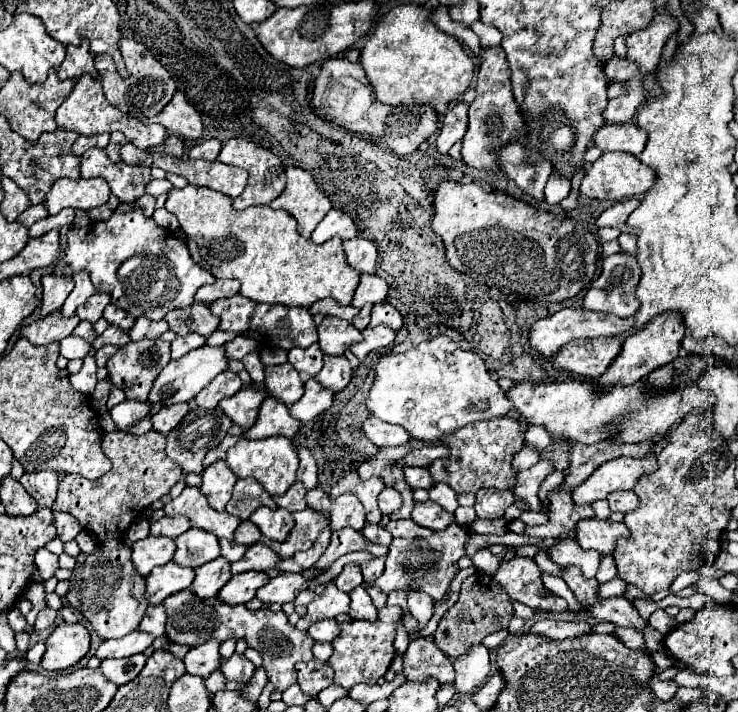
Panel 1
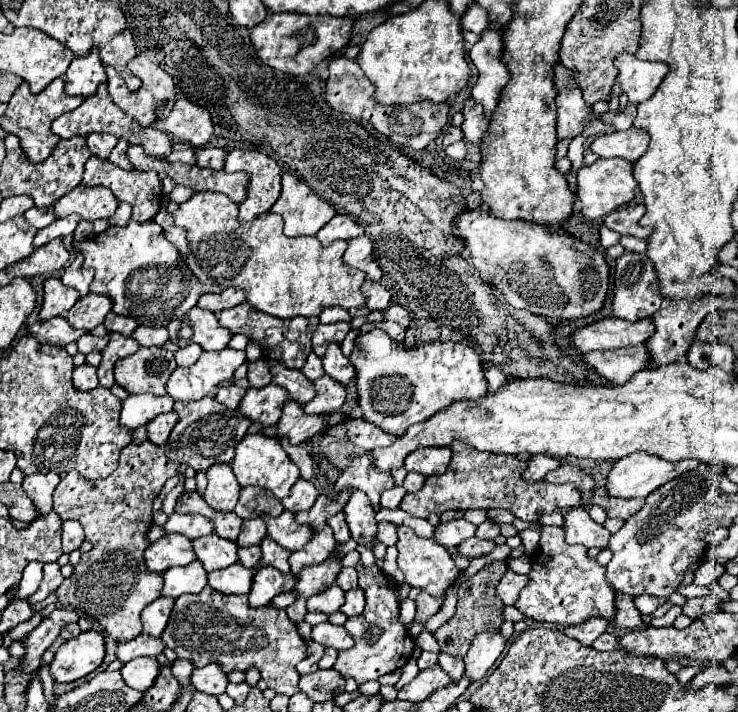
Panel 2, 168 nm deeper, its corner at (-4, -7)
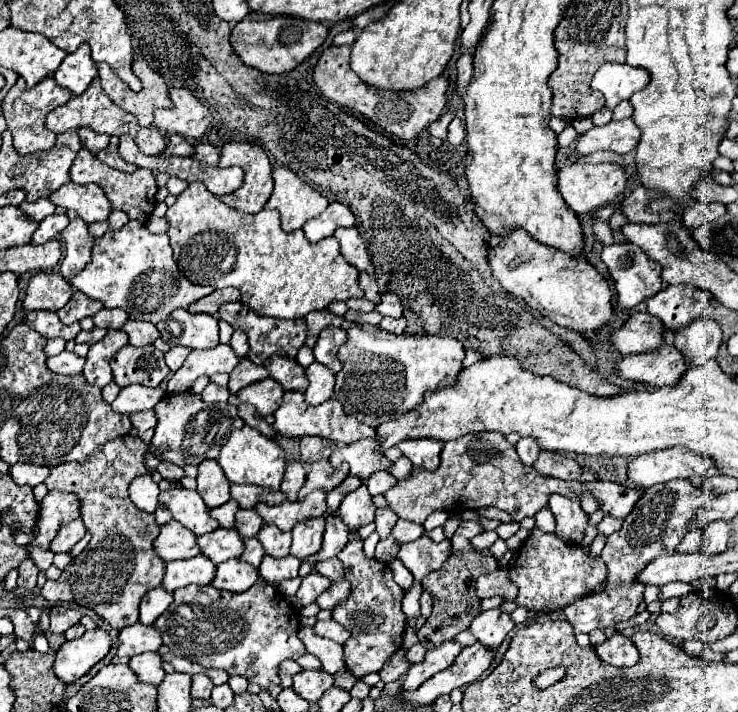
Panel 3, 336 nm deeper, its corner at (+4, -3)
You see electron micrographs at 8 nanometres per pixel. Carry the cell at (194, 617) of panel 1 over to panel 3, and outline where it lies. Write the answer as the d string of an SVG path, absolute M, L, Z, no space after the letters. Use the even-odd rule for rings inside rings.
M257 581L245 593L219 591L211 585L187 585L173 591L171 607L153 623L163 635L163 643L179 657L203 667L223 669L241 675L261 689L279 685L277 669L285 659L305 655L305 645L297 637L301 627L299 611L273 585Z

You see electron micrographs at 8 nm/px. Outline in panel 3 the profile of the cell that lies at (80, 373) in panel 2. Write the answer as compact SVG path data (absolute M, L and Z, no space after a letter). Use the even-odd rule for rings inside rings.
M61 351L55 357L47 357L47 367L59 375L77 375L83 371L83 365L85 365L85 359L69 351Z

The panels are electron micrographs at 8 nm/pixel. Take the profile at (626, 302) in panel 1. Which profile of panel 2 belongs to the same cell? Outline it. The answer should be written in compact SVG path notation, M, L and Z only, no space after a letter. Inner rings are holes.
M623 253L615 261L615 293L611 301L611 315L625 321L639 321L659 311L663 299L659 295L659 283L653 263L645 253Z

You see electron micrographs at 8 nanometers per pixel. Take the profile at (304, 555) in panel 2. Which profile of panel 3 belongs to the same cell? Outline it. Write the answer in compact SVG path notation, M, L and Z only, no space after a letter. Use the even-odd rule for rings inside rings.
M305 519L299 521L293 527L293 545L291 545L291 555L299 559L307 559L313 553L319 553L321 543L323 543L323 529L325 529L325 519Z

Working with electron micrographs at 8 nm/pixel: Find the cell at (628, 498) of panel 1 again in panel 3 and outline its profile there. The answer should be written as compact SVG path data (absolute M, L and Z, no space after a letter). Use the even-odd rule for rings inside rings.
M469 433L455 441L445 443L441 453L441 465L435 471L417 469L405 481L397 481L389 493L385 493L389 507L401 517L415 523L423 523L429 513L437 509L445 511L467 511L479 507L497 507L507 511L513 521L521 521L525 517L533 517L537 511L547 507L549 495L577 495L593 493L599 507L605 515L625 519L635 503L641 497L641 489L627 487L611 481L593 481L593 483L577 483L577 481L561 481L555 477L545 477L537 473L533 467L527 467L517 457L515 447L501 433Z

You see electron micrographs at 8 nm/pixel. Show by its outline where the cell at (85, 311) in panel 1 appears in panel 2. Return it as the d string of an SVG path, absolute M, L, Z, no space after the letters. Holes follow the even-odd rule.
M89 293L87 297L81 297L71 311L67 313L67 321L75 329L87 329L93 331L97 325L105 321L105 315L111 311L111 301L105 295Z

